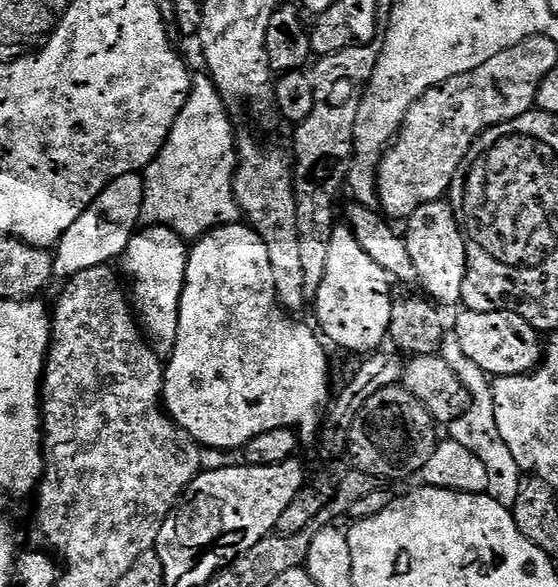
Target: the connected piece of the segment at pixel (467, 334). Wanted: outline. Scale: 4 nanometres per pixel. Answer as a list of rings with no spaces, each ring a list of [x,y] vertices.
[[[460,311],[453,331],[466,358],[475,362],[491,378],[496,376],[524,376],[541,360],[541,336],[525,318],[512,312]]]

